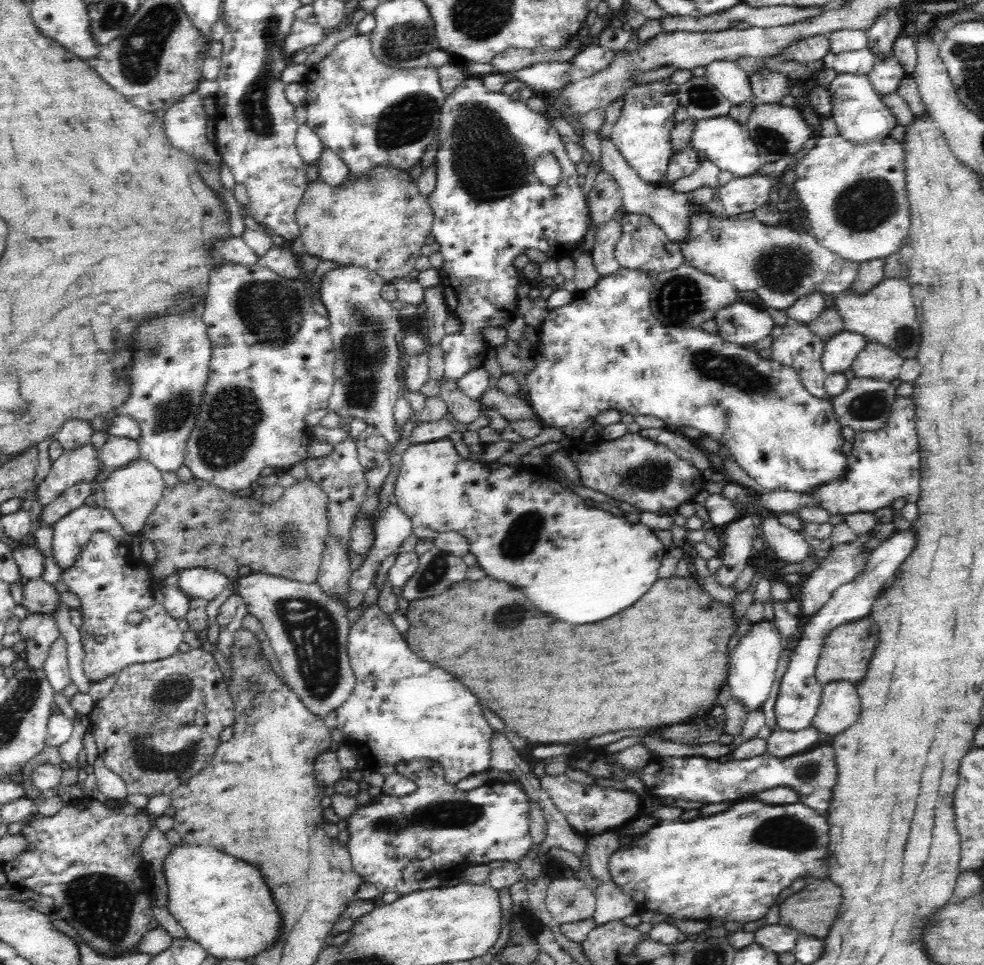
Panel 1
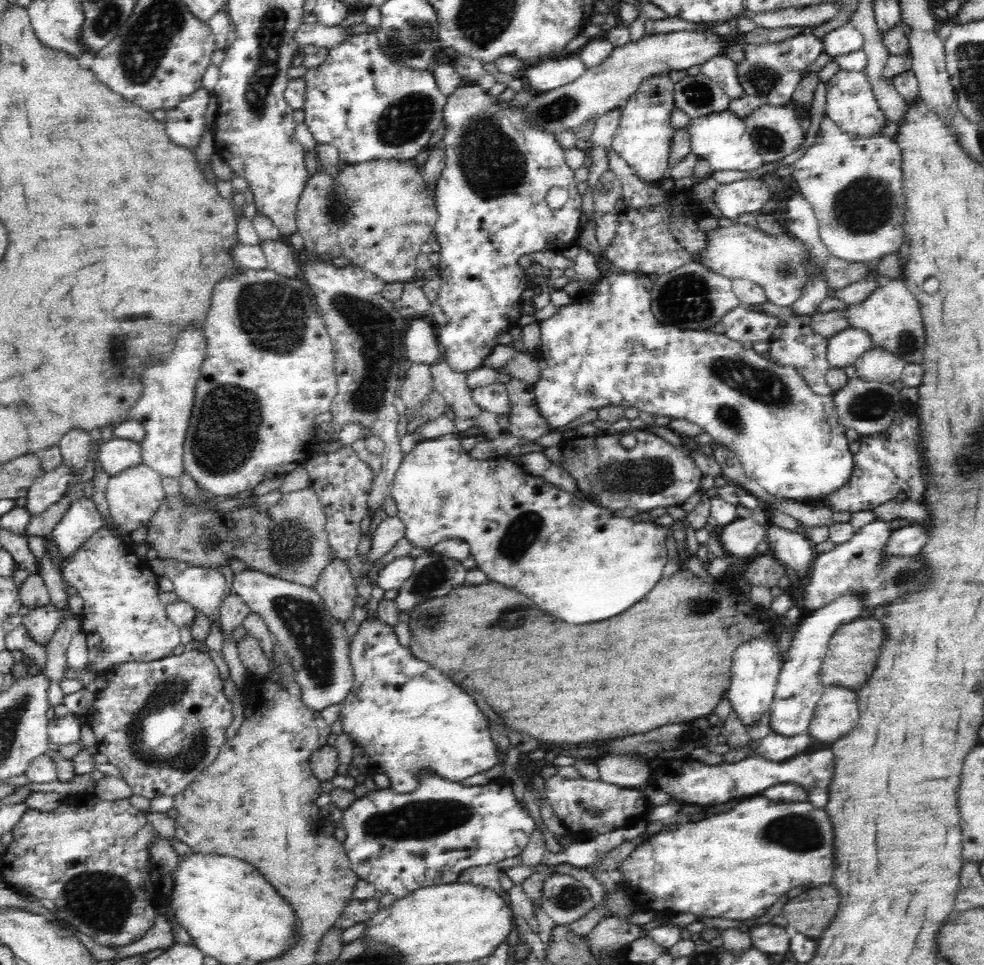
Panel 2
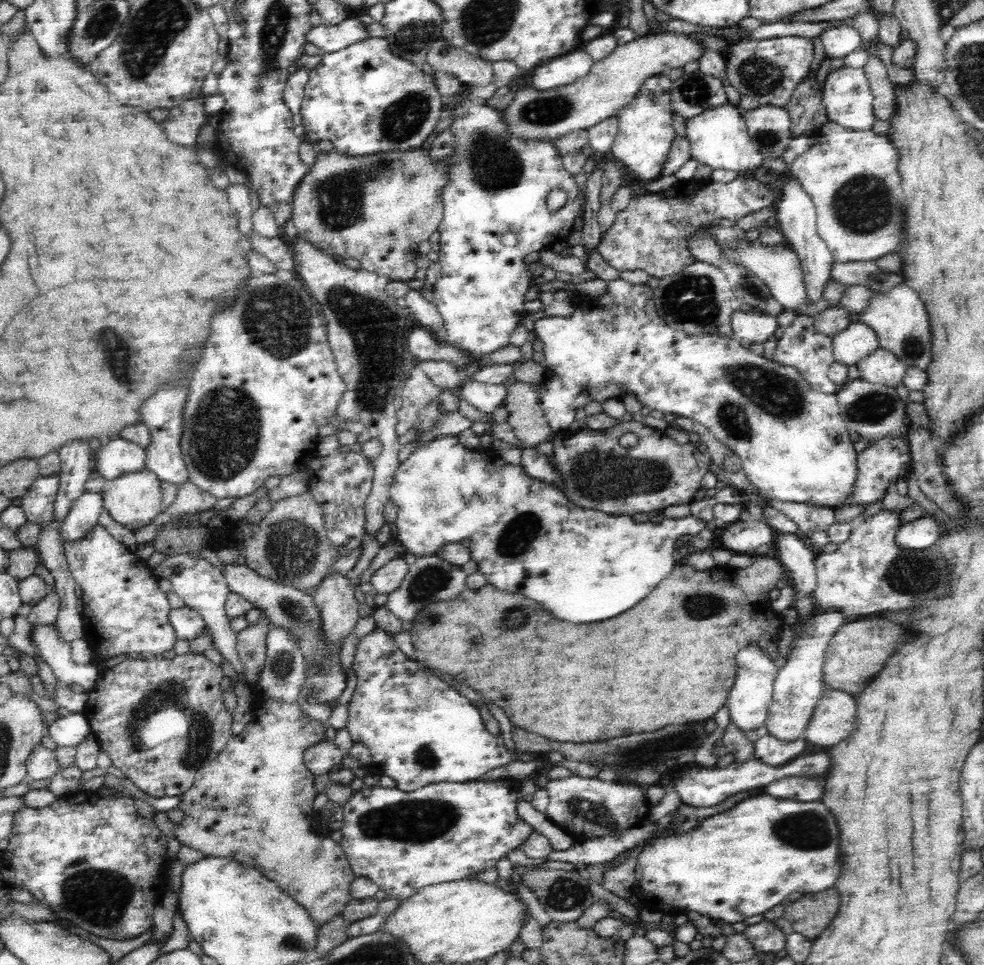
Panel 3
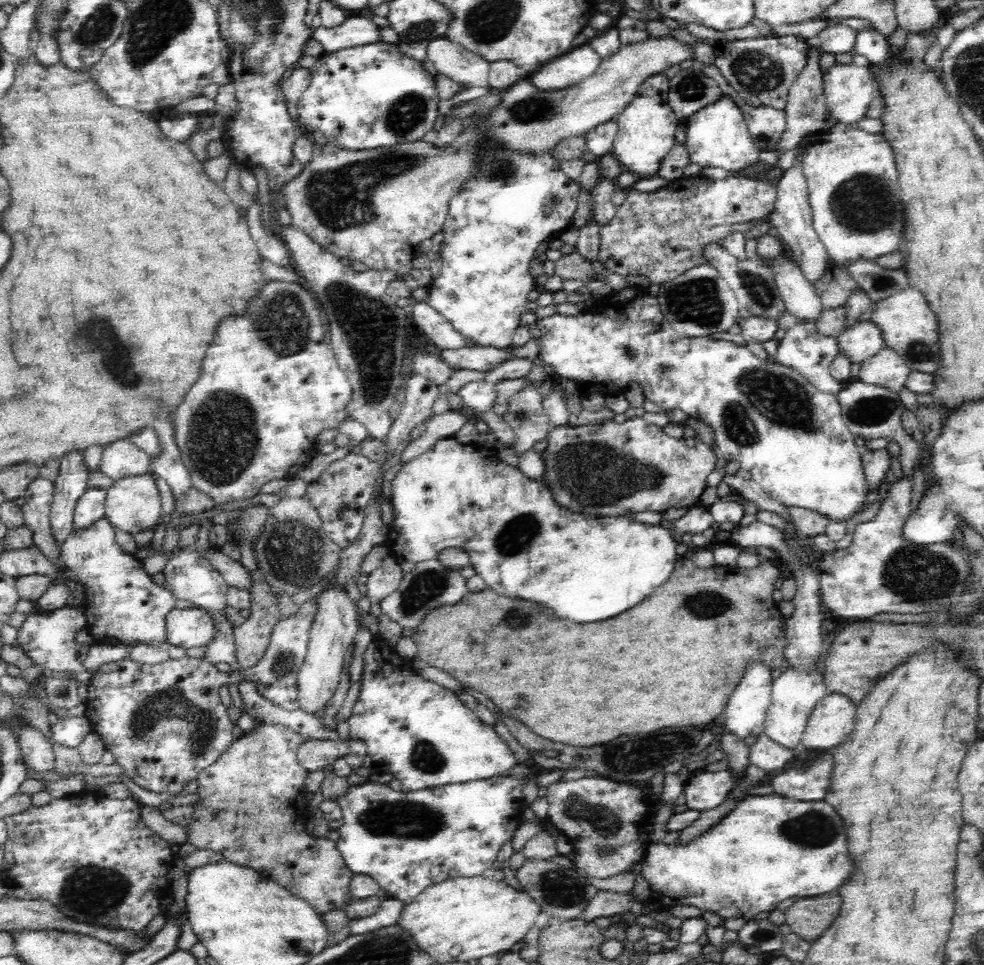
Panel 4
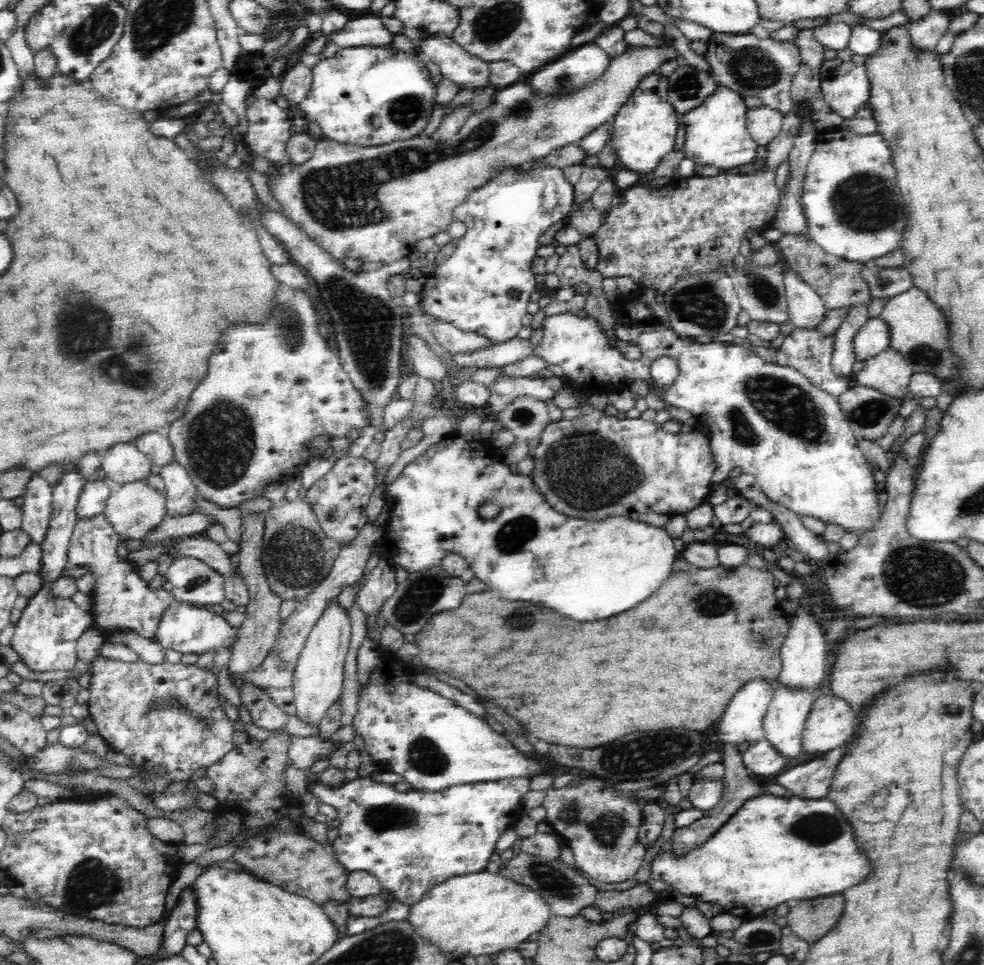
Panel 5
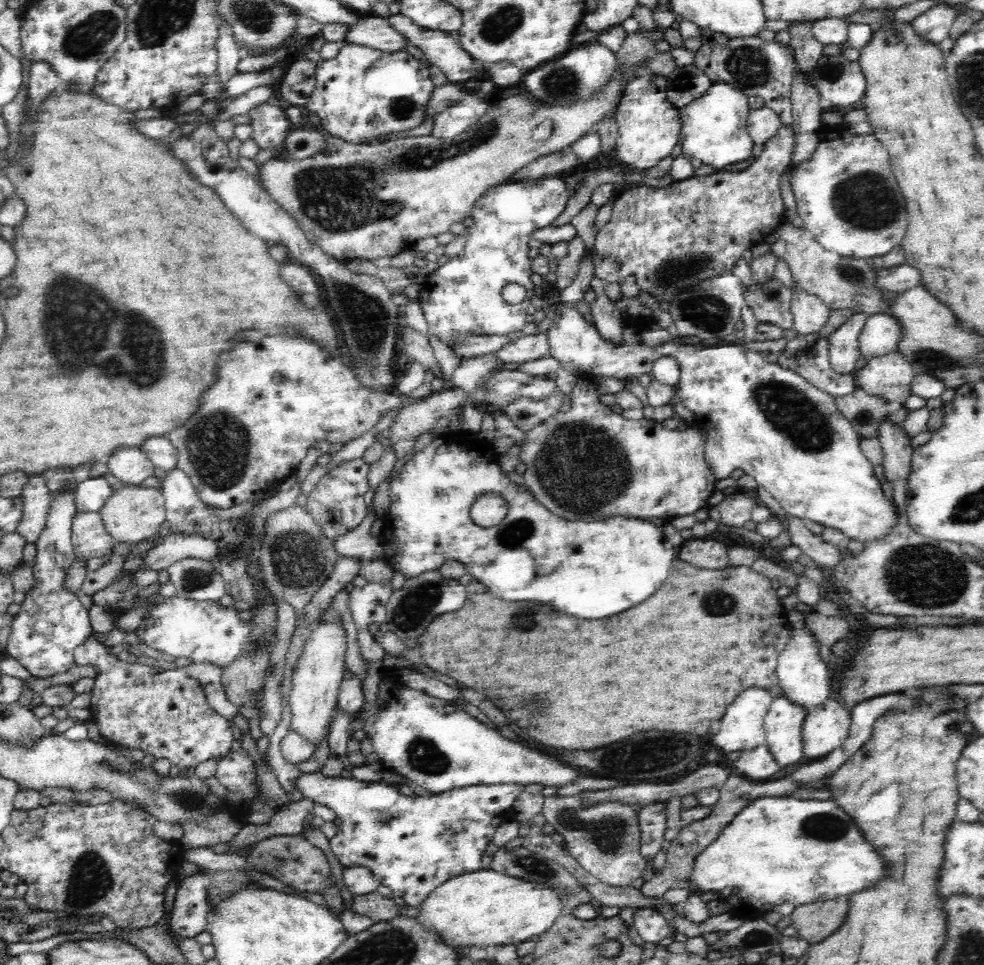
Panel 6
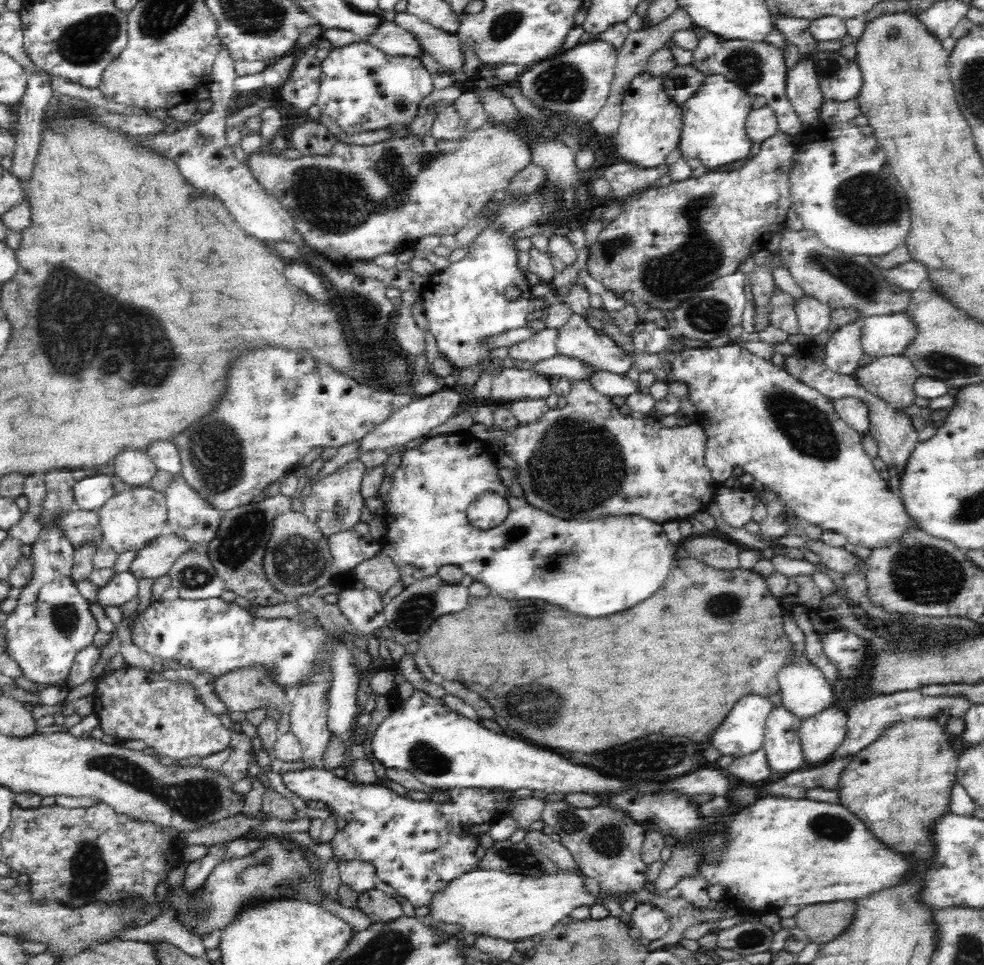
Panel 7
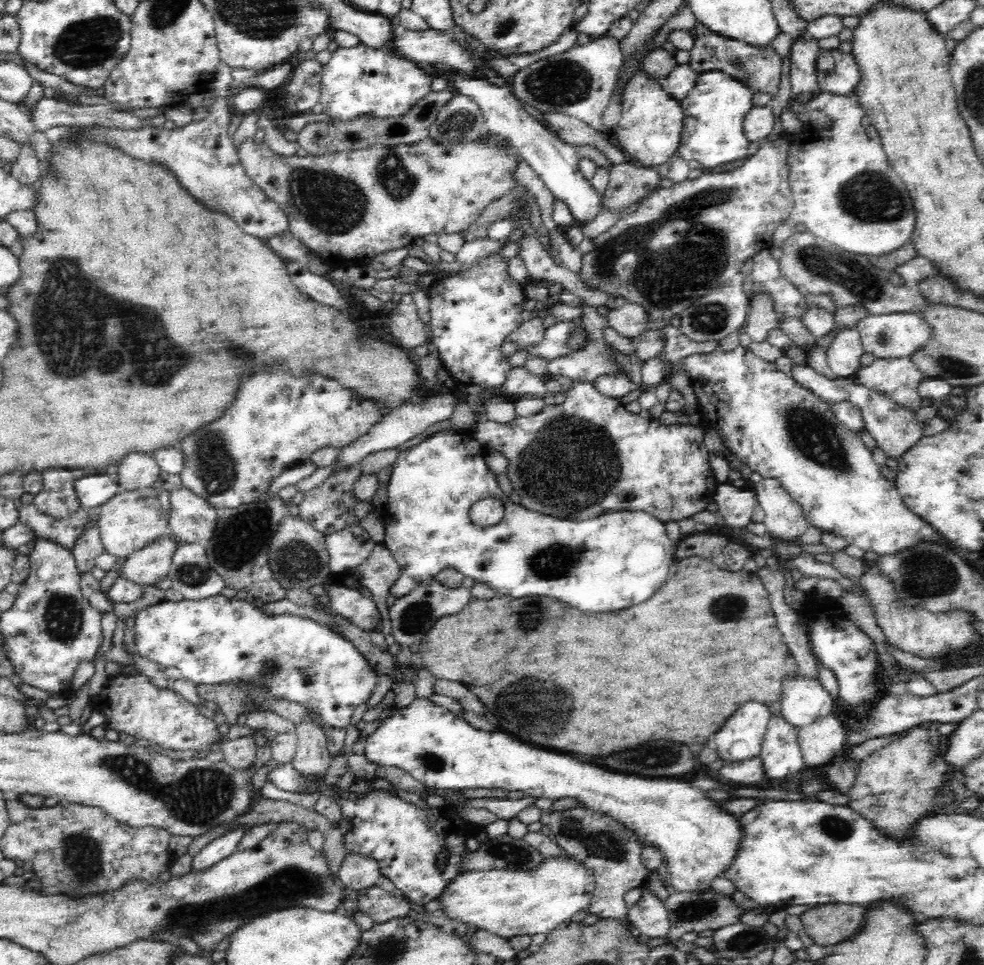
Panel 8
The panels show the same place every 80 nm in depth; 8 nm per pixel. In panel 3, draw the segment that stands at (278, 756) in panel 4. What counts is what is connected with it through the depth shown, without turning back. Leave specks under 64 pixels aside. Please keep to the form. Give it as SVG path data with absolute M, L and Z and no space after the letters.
M256 694L250 706L256 714L250 714L246 729L233 737L224 750L197 773L192 786L180 796L178 807L184 810L186 816L175 827L175 836L182 845L200 850L208 856L232 858L256 868L278 884L286 895L300 903L316 925L316 930L320 930L328 921L342 914L353 899L350 887L357 878L340 843L330 839L329 835L318 838L318 834L312 832L312 818L318 814L312 806L304 806L313 804L319 793L314 789L315 774L304 764L303 754L307 748L324 741L326 729L316 720L308 720L298 704L266 700Z

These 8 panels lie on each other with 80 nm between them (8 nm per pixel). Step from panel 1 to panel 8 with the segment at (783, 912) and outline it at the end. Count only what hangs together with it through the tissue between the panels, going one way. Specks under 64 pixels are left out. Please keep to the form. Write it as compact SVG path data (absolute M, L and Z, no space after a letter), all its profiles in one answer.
M820 904L800 914L805 932L820 946L836 944L848 932L857 932L863 917L864 906L856 904Z

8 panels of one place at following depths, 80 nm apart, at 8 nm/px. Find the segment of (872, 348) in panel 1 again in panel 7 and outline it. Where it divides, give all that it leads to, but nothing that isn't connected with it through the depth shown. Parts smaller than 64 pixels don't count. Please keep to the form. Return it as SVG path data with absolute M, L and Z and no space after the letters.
M902 355L873 359L853 376L865 391L902 409L914 405L914 382L920 375L913 362Z

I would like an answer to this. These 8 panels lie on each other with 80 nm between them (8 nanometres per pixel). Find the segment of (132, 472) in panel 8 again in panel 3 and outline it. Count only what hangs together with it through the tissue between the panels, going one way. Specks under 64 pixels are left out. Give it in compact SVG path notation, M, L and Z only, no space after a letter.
M122 436L113 437L100 447L97 454L97 472L107 481L124 473L145 468L146 451Z

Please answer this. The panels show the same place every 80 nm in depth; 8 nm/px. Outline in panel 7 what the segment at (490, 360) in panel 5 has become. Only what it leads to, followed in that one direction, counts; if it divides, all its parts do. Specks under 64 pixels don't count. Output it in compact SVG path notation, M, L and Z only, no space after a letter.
M558 328L540 329L532 338L508 347L508 356L514 360L528 360L534 363L552 358L557 355L556 336Z

